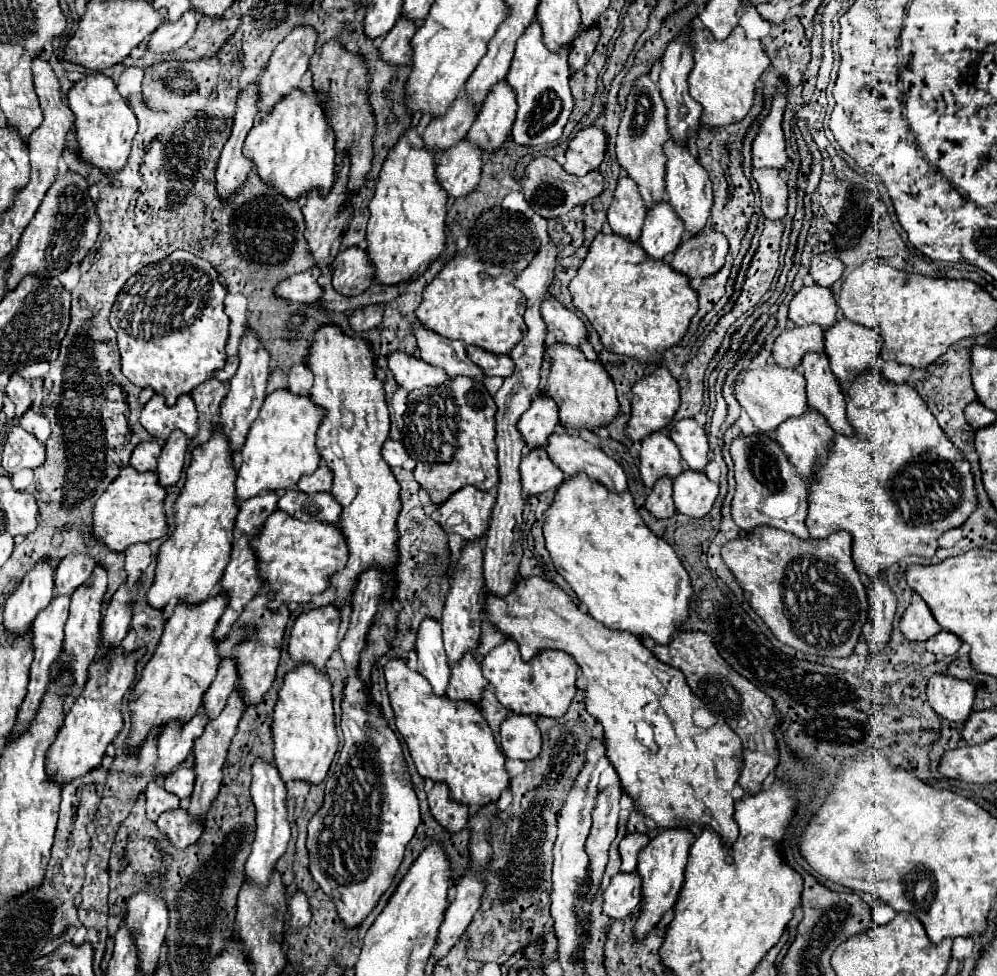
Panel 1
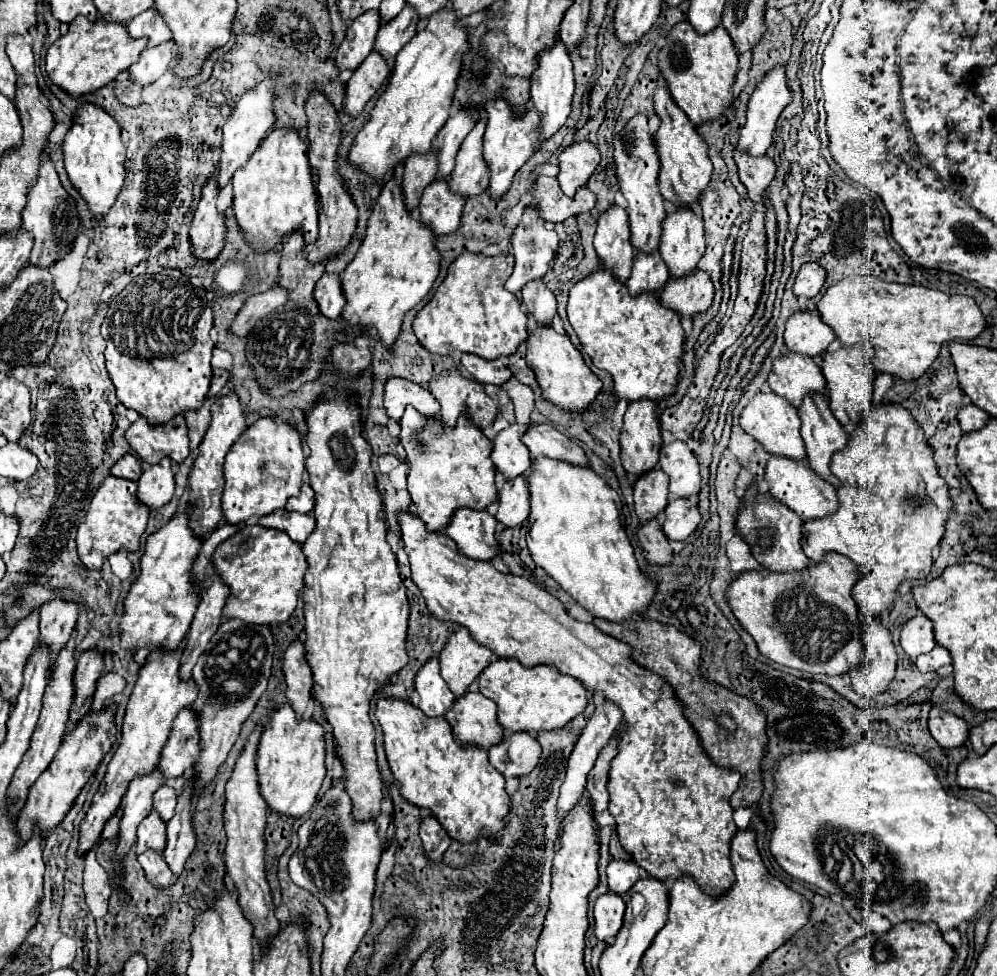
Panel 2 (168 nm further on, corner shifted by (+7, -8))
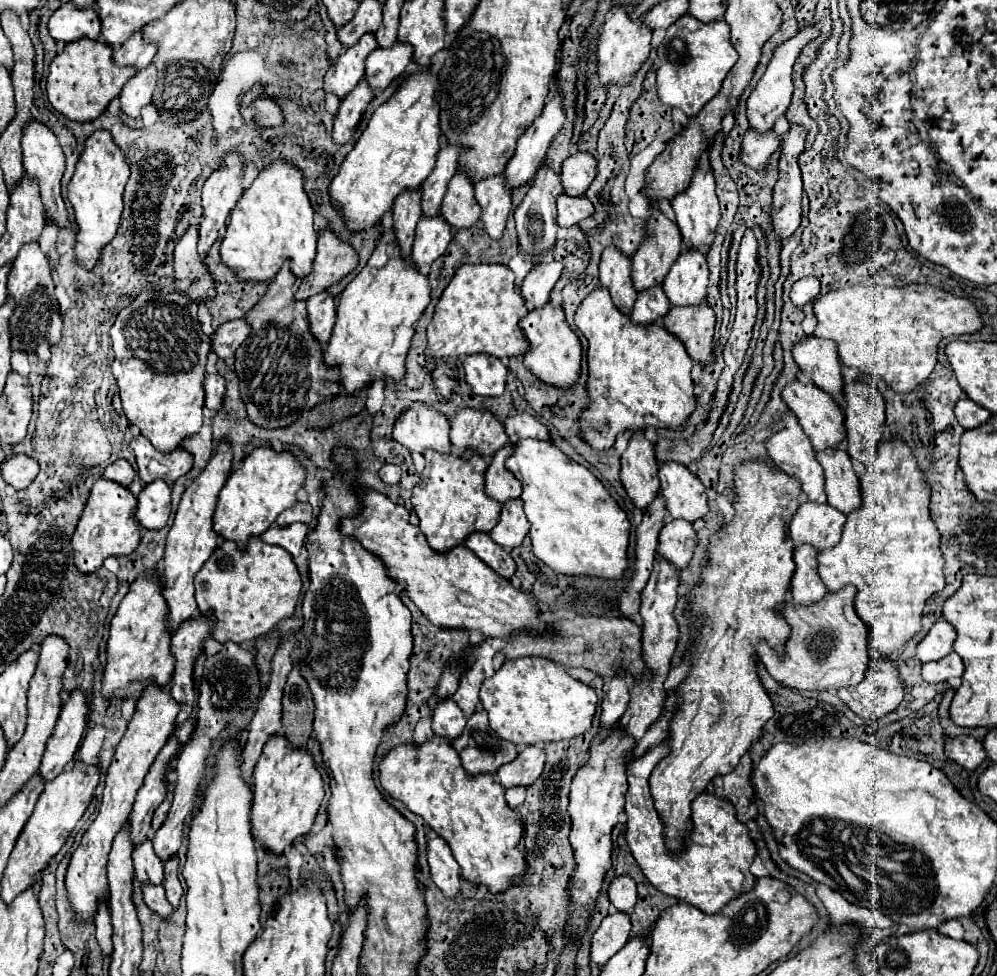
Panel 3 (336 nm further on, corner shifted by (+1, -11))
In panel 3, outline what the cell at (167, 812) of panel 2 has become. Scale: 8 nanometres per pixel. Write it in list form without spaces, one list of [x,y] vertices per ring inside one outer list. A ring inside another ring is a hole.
[[[164,801],[164,803],[156,809],[154,819],[152,819],[152,829],[154,829],[154,831],[158,831],[158,829],[160,829],[160,825],[166,821],[168,811],[170,811],[170,801]]]

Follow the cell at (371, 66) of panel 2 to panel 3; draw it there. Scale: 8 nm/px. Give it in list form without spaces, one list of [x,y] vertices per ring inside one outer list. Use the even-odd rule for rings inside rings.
[[[360,79],[360,83],[356,85],[356,89],[352,89],[352,93],[348,93],[336,113],[336,121],[334,121],[334,141],[336,143],[346,143],[354,131],[358,129],[358,123],[362,119],[362,113],[366,111],[368,103],[374,99],[374,93],[368,85],[366,79]]]

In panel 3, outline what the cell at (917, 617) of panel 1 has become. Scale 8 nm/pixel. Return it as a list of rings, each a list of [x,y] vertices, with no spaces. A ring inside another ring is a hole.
[[[938,619],[924,635],[924,639],[916,645],[916,657],[922,663],[938,661],[952,651],[954,639],[956,639],[956,631],[952,629],[952,625],[948,625],[948,621],[944,619]]]

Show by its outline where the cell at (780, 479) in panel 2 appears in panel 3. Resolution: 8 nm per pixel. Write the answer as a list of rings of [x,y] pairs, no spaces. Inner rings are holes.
[[[804,499],[790,521],[790,537],[794,545],[810,543],[814,549],[826,549],[840,541],[846,515],[828,503],[812,503]]]

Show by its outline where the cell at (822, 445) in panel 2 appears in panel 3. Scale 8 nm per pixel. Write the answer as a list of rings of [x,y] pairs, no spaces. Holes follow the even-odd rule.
[[[840,445],[840,447],[828,447],[824,451],[816,451],[816,461],[824,469],[828,503],[840,509],[842,513],[854,511],[862,501],[862,493],[860,493],[860,481],[854,473],[846,449]]]

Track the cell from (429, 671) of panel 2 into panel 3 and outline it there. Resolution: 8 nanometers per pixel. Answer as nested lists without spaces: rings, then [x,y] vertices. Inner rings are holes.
[[[440,699],[432,711],[432,731],[436,735],[442,735],[442,737],[450,737],[450,741],[464,729],[466,725],[466,717],[462,713],[462,709],[456,705],[454,699]]]

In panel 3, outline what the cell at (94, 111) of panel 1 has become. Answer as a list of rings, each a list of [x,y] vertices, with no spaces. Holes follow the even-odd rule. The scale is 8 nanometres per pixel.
[[[106,129],[94,131],[84,143],[84,149],[78,157],[74,175],[68,185],[68,199],[74,207],[74,217],[80,227],[78,243],[76,243],[76,257],[88,269],[94,267],[94,263],[100,257],[102,247],[110,243],[112,237],[116,235],[120,215],[124,209],[122,193],[128,183],[128,177],[130,177],[130,167],[124,159],[122,149],[114,143],[112,135]]]

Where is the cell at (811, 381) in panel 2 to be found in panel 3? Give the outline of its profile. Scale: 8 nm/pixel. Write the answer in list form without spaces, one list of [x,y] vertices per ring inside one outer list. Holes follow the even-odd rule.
[[[798,379],[790,381],[782,391],[782,401],[788,405],[788,409],[798,417],[798,423],[802,425],[804,433],[810,437],[816,451],[822,451],[826,447],[836,447],[844,441],[846,429],[844,429],[844,411],[842,407],[832,401],[832,397],[816,387],[814,383],[802,383]]]

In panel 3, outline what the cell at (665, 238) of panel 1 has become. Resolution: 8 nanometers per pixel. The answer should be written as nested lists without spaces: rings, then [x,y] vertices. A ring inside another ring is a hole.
[[[654,285],[650,289],[644,289],[638,293],[638,299],[634,303],[634,309],[630,313],[634,323],[654,323],[660,317],[664,317],[664,313],[668,313],[670,309],[670,301],[662,289],[662,285]]]

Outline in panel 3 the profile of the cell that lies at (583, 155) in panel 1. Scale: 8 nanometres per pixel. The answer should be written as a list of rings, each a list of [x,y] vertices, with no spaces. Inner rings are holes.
[[[574,153],[562,163],[562,187],[570,197],[580,197],[586,193],[596,177],[596,159],[590,153]]]

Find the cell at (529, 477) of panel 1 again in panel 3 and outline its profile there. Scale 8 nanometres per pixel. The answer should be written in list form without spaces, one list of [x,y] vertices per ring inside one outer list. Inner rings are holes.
[[[510,499],[502,505],[500,521],[490,531],[490,535],[498,545],[510,551],[522,543],[522,539],[528,535],[528,529],[530,525],[522,509],[522,499]]]

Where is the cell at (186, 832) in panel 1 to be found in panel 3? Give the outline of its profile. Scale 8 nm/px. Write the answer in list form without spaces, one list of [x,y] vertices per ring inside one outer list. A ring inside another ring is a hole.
[[[144,883],[142,885],[142,893],[144,893],[144,901],[160,915],[166,915],[172,913],[172,905],[168,903],[166,899],[166,893],[164,893],[164,885],[154,885],[154,883]]]

